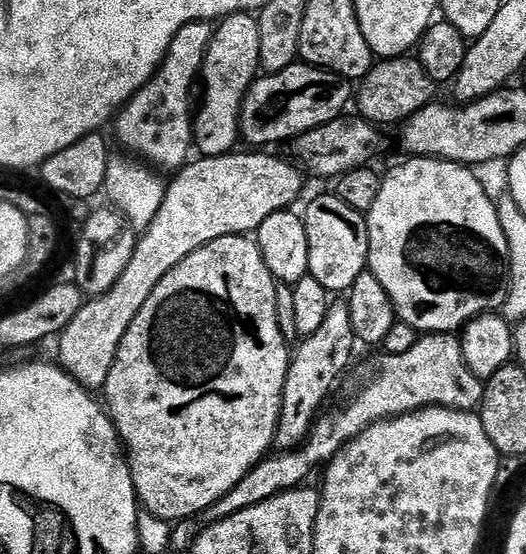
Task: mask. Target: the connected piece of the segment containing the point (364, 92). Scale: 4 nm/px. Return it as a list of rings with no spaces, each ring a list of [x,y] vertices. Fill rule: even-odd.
[[[412,55],[395,56],[392,60],[381,60],[374,63],[373,69],[360,81],[358,90],[355,92],[355,108],[364,120],[370,120],[373,124],[404,125],[406,120],[411,119],[419,110],[434,103],[433,88],[435,82],[423,70],[420,59]]]

